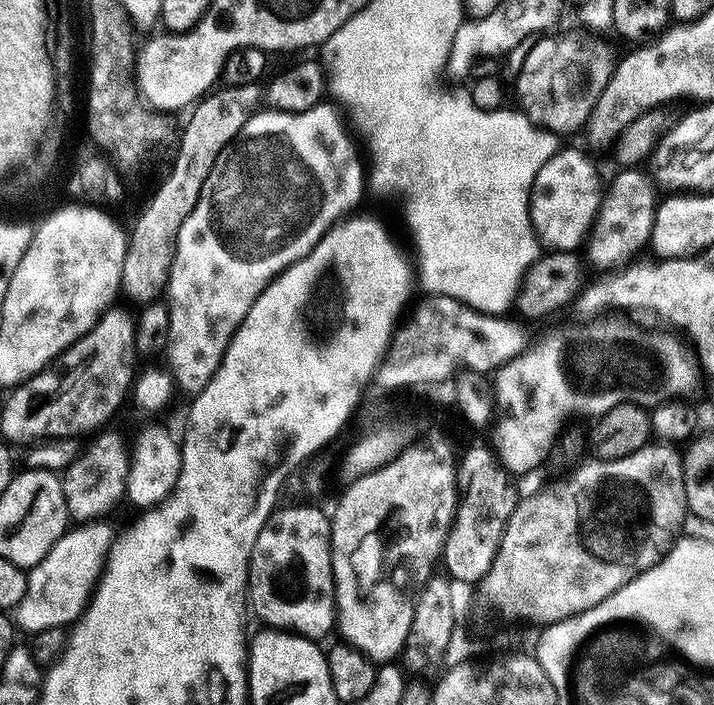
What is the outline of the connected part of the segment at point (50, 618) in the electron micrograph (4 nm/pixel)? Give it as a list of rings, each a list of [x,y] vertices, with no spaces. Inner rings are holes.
[[[90,522],[81,525],[80,530],[73,529],[65,532],[62,538],[58,538],[58,542],[54,546],[50,546],[50,550],[40,562],[27,569],[26,592],[14,609],[14,624],[19,631],[21,628],[22,631],[29,632],[29,634],[45,632],[51,628],[64,628],[77,619],[83,611],[96,581],[100,578],[103,560],[111,547],[114,531],[112,532],[110,525],[104,523],[108,522]]]

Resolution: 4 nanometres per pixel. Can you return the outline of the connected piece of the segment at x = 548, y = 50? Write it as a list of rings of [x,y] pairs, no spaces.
[[[588,30],[580,32],[568,32],[565,36],[552,36],[556,34],[544,34],[535,41],[536,45],[524,56],[524,61],[520,64],[520,73],[516,76],[516,100],[519,111],[524,113],[524,117],[546,132],[579,133],[583,129],[589,118],[594,102],[602,94],[606,82],[612,77],[614,67],[614,55],[612,48],[604,40],[599,40],[599,35]]]

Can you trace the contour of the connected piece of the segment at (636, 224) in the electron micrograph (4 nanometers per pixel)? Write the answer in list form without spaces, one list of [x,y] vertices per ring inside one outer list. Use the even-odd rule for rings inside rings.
[[[625,167],[613,178],[612,189],[609,192],[607,189],[601,195],[600,205],[586,240],[588,260],[594,267],[608,268],[604,270],[619,269],[625,261],[632,258],[627,256],[634,255],[651,239],[652,223],[656,217],[658,202],[652,194],[654,193],[653,181],[645,173],[644,176],[635,167]]]

